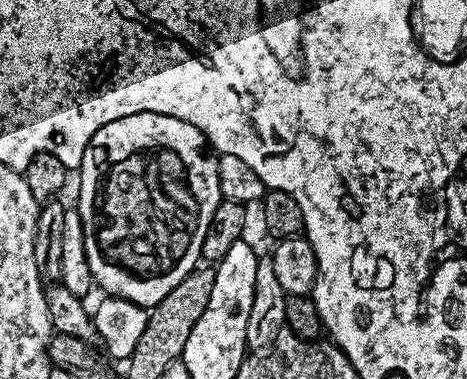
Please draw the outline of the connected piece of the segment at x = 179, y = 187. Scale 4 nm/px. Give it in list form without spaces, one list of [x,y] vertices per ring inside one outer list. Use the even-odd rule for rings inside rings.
[[[130,114],[126,118],[106,122],[106,126],[102,126],[102,130],[98,130],[94,138],[90,138],[90,146],[86,146],[86,154],[78,169],[80,193],[76,196],[74,210],[82,218],[82,230],[86,238],[86,260],[90,262],[90,274],[95,287],[101,288],[101,293],[129,300],[151,310],[158,302],[162,302],[162,298],[166,298],[166,294],[170,294],[170,290],[174,290],[174,286],[178,286],[178,282],[182,282],[182,278],[186,278],[186,274],[190,274],[198,267],[201,263],[202,238],[206,238],[210,218],[214,218],[214,210],[221,202],[216,161],[213,149],[202,130],[198,130],[198,126],[190,126],[190,122],[182,122],[166,114]]]

